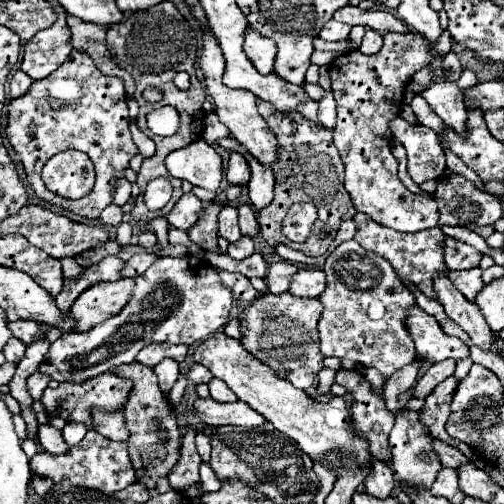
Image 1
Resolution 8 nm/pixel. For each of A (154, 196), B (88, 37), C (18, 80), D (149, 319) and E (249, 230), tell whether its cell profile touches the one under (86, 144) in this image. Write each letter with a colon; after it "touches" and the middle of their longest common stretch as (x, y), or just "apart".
A: apart
B: touches (101, 71)
C: touches (24, 94)
D: apart
E: apart

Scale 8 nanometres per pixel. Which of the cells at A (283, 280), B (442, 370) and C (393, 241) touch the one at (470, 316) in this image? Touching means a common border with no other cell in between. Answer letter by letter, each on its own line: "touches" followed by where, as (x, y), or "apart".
A: apart
B: apart
C: touches (433, 283)

